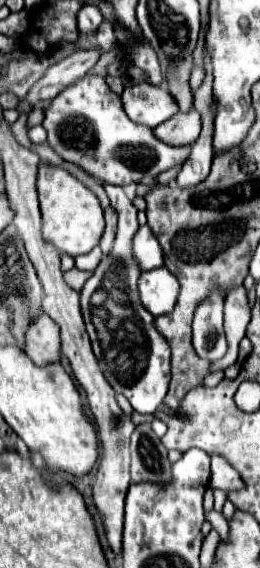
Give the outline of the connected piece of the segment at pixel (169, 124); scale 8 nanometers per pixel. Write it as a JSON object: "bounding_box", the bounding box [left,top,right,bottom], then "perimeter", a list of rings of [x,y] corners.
{"bounding_box":[153,110,201,146],"perimeter":[[[191,110],[191,114],[175,114],[153,130],[153,134],[169,146],[191,146],[197,140],[199,132],[201,116],[197,110]]]}

